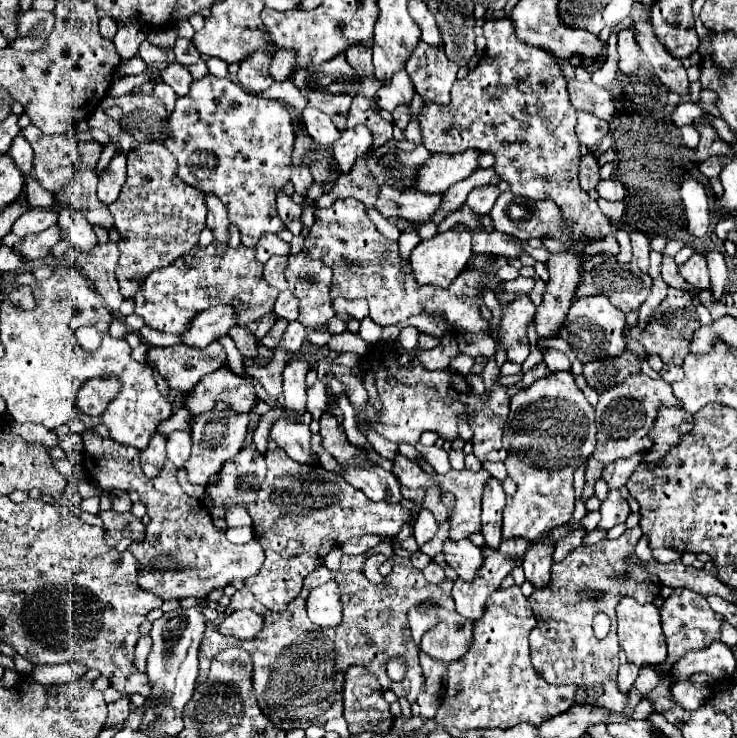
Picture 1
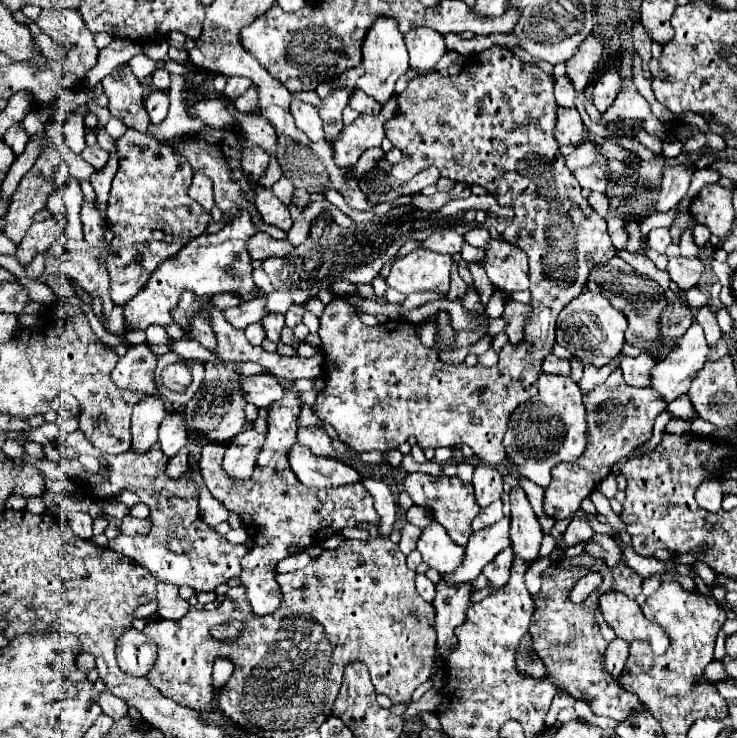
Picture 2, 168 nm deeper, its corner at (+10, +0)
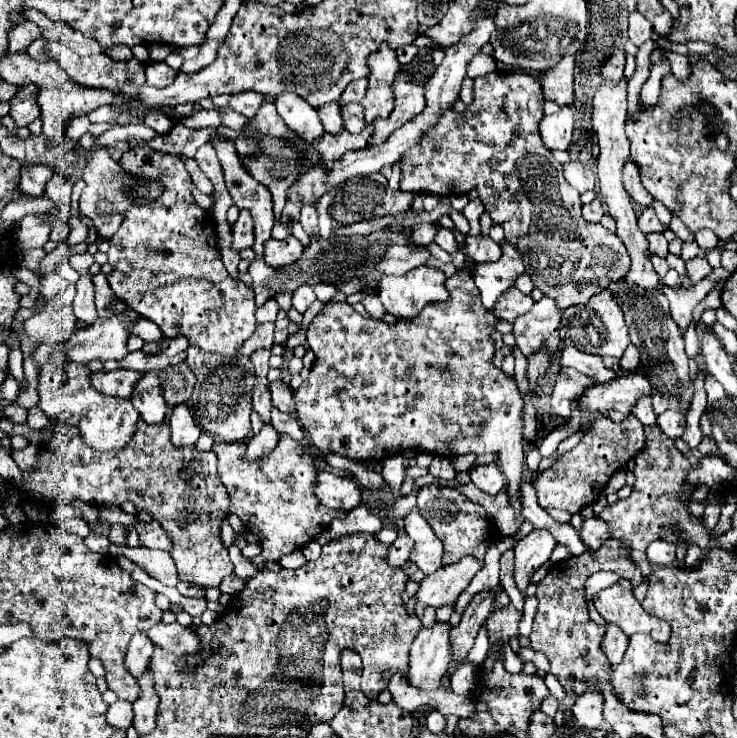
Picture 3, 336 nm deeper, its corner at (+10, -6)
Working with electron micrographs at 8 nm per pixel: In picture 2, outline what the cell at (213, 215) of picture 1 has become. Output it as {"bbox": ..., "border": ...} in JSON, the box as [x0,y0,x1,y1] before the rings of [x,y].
{"bbox":[190,175,214,211],"border":[[[196,175],[192,179],[192,185],[190,185],[190,197],[200,203],[202,207],[206,207],[204,211],[210,211],[214,207],[214,199],[212,199],[212,183],[210,179],[206,179],[204,175]]]}

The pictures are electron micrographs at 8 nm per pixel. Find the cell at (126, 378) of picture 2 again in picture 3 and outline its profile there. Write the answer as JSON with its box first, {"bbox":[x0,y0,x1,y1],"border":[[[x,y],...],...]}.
{"bbox":[90,369,140,399],"border":[[[100,369],[90,375],[90,383],[102,395],[130,399],[130,393],[134,389],[134,381],[138,381],[138,377],[140,377],[138,371],[126,371],[126,369],[104,371],[104,369]]]}

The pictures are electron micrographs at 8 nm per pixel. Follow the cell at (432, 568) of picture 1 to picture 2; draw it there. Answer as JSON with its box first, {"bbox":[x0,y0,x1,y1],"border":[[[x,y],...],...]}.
{"bbox":[416,573,436,601],"border":[[[416,573],[416,589],[418,589],[418,593],[420,593],[426,601],[432,601],[432,599],[434,599],[434,589],[436,589],[436,585],[434,585],[424,573]]]}

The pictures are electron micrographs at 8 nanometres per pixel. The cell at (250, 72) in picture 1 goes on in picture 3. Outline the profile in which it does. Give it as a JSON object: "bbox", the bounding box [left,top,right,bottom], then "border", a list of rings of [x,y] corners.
{"bbox":[230,93,264,119],"border":[[[238,93],[238,95],[230,95],[230,107],[238,113],[242,113],[244,117],[252,119],[258,111],[258,107],[262,105],[264,97],[258,93]]]}

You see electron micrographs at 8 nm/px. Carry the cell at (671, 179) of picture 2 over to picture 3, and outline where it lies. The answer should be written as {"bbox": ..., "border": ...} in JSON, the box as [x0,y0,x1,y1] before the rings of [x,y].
{"bbox":[638,209,666,233],"border":[[[642,209],[642,213],[638,216],[638,227],[642,229],[642,233],[652,233],[652,231],[664,231],[666,227],[658,221],[654,209]]]}

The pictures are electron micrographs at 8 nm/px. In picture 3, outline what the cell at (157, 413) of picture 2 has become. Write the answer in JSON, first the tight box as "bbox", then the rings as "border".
{"bbox":[130,371,168,425],"border":[[[146,371],[134,383],[134,391],[130,397],[134,409],[138,409],[140,419],[148,425],[158,425],[166,419],[168,405],[164,401],[164,389],[160,371]]]}

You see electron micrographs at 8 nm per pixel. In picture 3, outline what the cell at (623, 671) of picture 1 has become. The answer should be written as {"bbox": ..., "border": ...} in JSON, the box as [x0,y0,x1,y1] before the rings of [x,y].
{"bbox":[602,623,628,665],"border":[[[608,623],[606,625],[606,633],[602,637],[602,651],[608,657],[608,661],[612,665],[618,665],[622,661],[624,653],[626,653],[626,647],[628,647],[626,633],[618,625]]]}

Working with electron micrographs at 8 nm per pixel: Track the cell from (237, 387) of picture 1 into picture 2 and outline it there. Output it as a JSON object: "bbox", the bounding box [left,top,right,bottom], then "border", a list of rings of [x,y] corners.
{"bbox":[240,373,284,407],"border":[[[270,373],[242,377],[240,389],[246,393],[246,401],[254,403],[256,407],[270,407],[270,403],[278,401],[284,395],[282,385]]]}

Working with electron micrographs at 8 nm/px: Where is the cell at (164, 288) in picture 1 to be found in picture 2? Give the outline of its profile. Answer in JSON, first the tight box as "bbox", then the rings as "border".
{"bbox":[124,215,258,331],"border":[[[240,215],[238,219],[232,219],[222,231],[210,235],[204,233],[200,237],[190,239],[174,257],[162,261],[158,269],[150,275],[146,287],[130,299],[130,303],[124,305],[124,319],[126,327],[144,331],[150,325],[166,327],[172,323],[172,311],[178,305],[184,291],[192,291],[196,299],[204,299],[210,295],[216,295],[220,291],[238,293],[242,301],[252,301],[258,291],[254,279],[252,279],[252,265],[250,255],[246,251],[246,243],[250,235],[254,235],[254,227],[250,223],[248,215]]]}

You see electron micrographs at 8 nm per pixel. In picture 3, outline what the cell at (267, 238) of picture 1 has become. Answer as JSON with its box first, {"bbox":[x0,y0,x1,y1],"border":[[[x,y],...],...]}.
{"bbox":[264,235,304,269],"border":[[[292,235],[286,237],[284,241],[274,241],[270,239],[266,243],[266,249],[264,249],[264,261],[274,267],[274,269],[280,269],[280,267],[288,267],[292,265],[294,261],[300,259],[300,255],[304,253],[304,247],[298,239],[294,239]]]}

